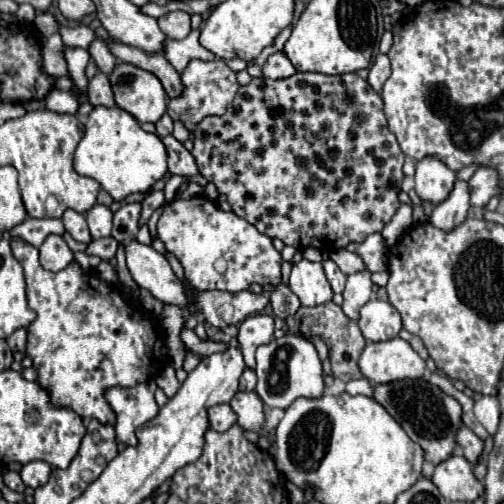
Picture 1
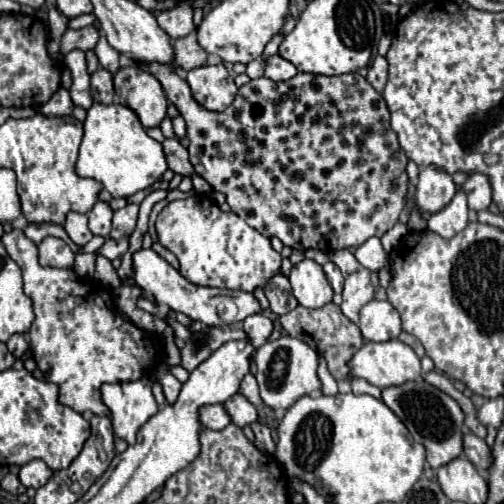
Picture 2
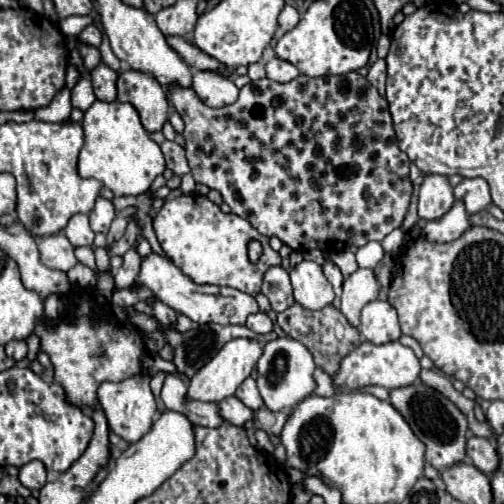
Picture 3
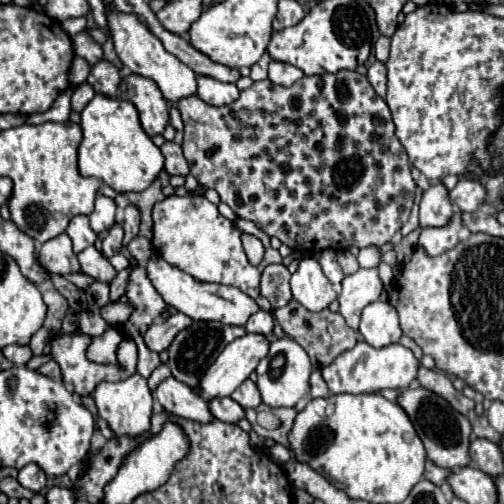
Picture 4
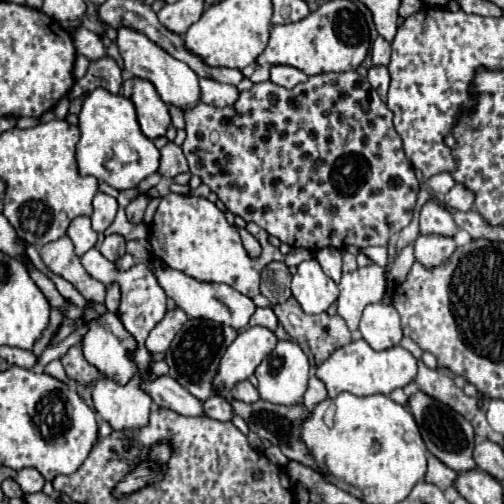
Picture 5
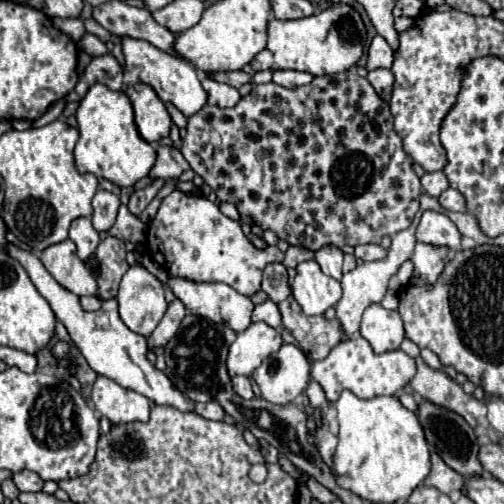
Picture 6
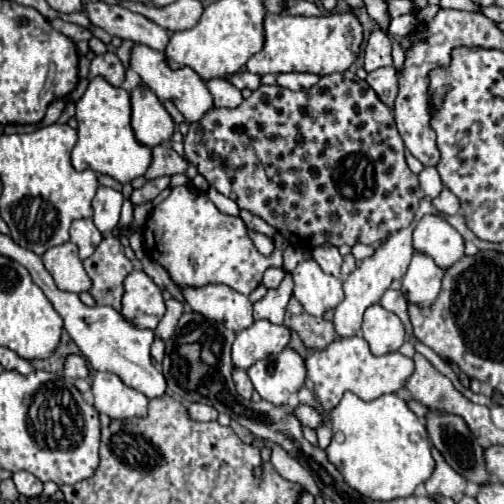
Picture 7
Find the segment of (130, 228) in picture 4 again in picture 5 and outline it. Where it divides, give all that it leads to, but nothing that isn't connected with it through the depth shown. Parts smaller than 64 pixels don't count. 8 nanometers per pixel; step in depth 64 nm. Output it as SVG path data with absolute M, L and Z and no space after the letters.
M138 194L138 196L136 196L136 198L126 206L128 220L134 222L134 224L142 222L142 216L144 216L144 210L146 210L148 202L150 202L150 196L148 196L148 194Z

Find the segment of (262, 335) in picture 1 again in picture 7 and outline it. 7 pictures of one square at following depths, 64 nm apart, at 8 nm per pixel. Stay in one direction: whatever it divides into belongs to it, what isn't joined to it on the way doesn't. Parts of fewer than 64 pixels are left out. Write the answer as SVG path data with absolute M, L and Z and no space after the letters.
M286 273L286 278L280 282L278 288L270 288L262 300L254 304L254 320L270 320L274 324L284 322L284 308L288 306L288 300L292 298L293 290L292 274Z

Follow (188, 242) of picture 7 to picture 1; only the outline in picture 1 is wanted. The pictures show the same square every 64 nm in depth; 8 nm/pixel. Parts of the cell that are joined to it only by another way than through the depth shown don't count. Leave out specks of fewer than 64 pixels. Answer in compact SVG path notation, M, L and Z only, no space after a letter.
M194 196L190 200L174 200L170 202L160 220L158 220L158 238L164 242L166 250L172 252L180 264L184 266L184 278L194 290L226 290L226 292L242 292L248 290L252 284L278 284L280 282L280 264L282 256L272 246L272 240L260 234L252 224L244 218L236 216L234 212L224 212L208 200L206 196Z

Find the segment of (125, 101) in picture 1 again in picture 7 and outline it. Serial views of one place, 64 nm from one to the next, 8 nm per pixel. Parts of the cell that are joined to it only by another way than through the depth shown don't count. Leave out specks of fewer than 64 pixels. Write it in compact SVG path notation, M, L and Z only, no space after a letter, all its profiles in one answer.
M138 86L130 94L132 98L132 130L142 146L158 146L172 138L174 120L148 86Z

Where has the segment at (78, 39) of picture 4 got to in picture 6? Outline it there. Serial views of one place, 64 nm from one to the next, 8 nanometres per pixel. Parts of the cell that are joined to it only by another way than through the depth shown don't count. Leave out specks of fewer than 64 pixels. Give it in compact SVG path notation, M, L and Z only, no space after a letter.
M86 34L86 36L80 40L80 44L82 44L82 50L88 52L90 56L102 56L102 54L108 52L108 50L106 50L106 44L100 42L94 34Z

